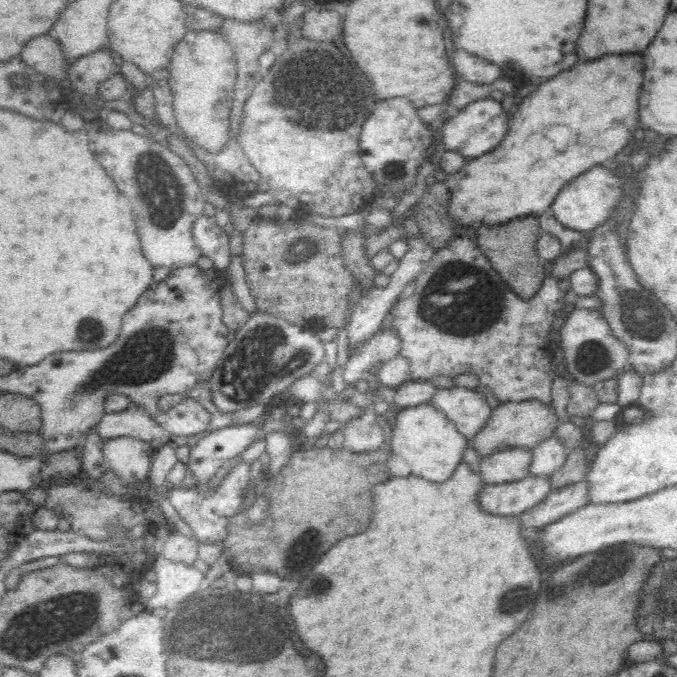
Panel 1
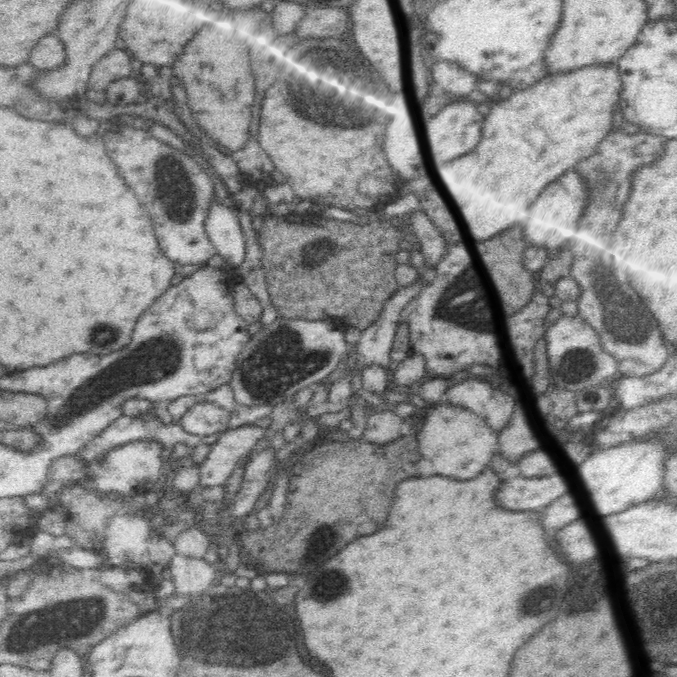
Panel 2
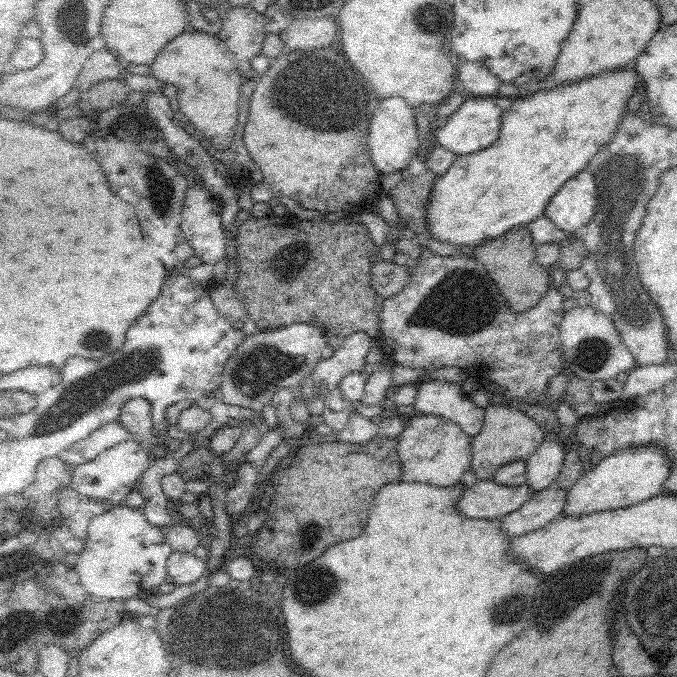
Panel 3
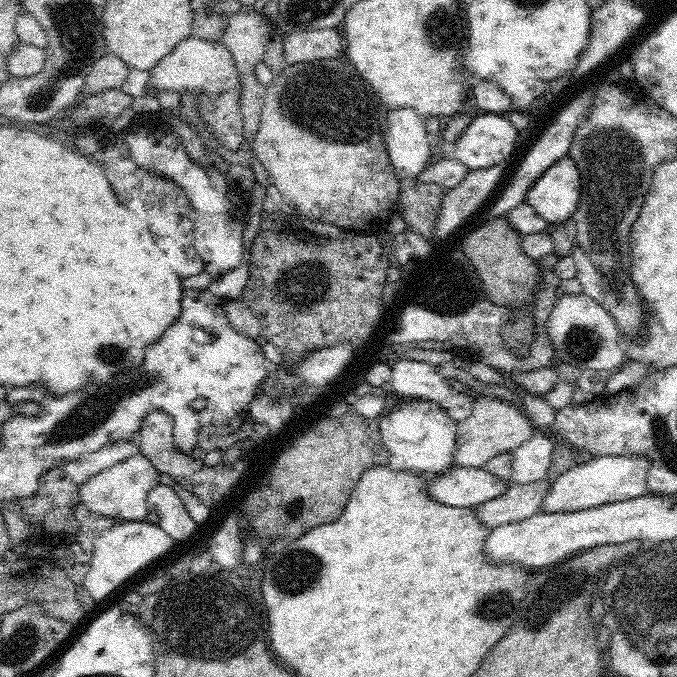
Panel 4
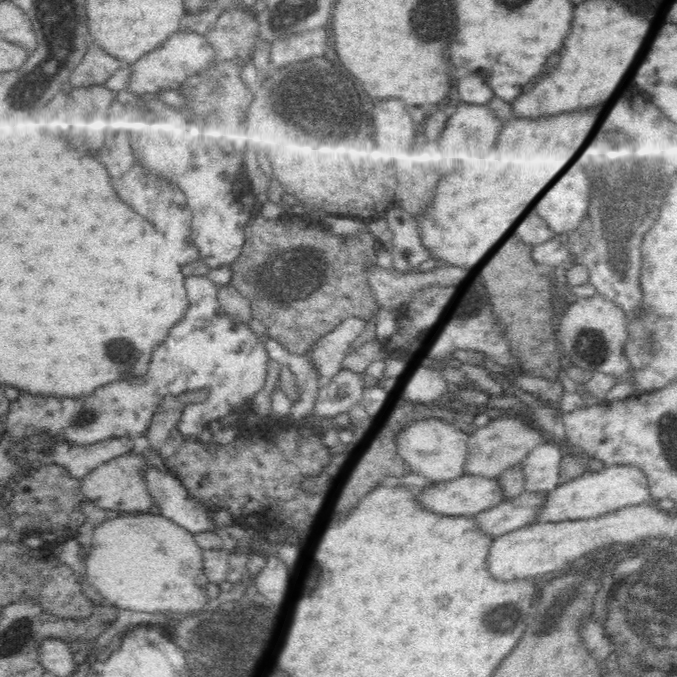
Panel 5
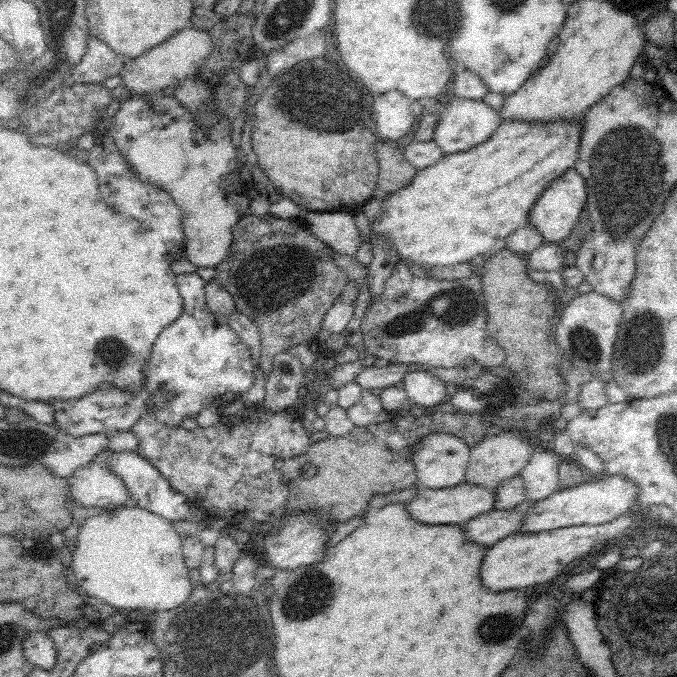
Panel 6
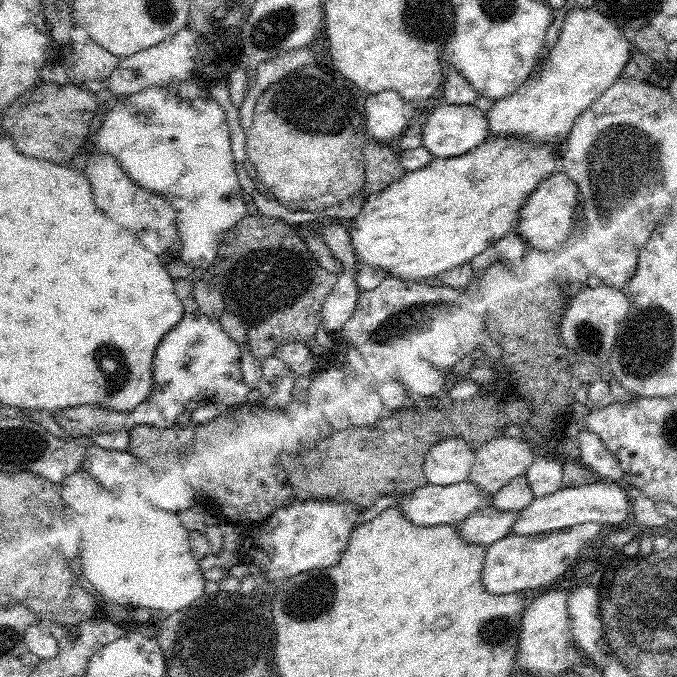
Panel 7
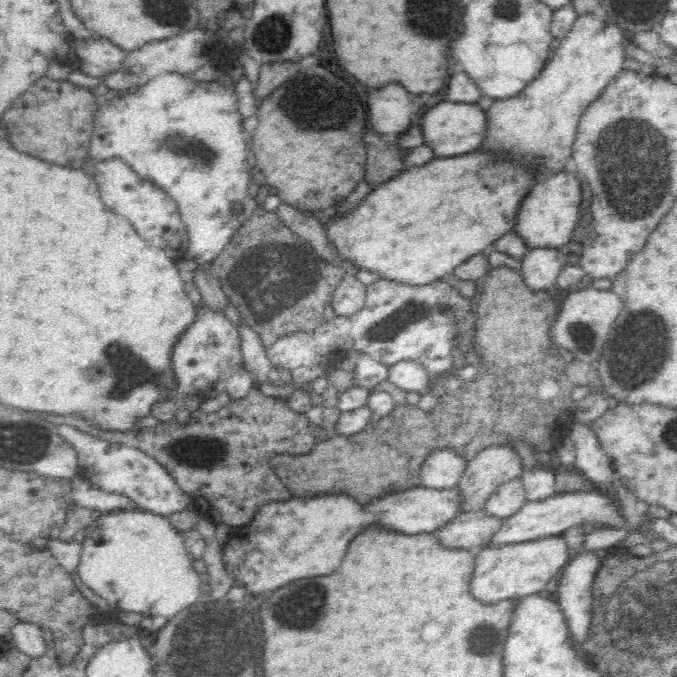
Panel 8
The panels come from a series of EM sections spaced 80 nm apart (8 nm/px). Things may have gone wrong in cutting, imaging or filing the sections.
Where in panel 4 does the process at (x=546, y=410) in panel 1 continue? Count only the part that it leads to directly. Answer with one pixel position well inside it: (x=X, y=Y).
(x=498, y=426)

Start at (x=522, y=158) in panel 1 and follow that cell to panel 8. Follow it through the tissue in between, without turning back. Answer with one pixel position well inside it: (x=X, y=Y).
(x=424, y=223)

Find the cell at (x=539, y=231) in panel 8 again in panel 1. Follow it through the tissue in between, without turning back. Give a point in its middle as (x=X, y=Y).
(x=587, y=203)

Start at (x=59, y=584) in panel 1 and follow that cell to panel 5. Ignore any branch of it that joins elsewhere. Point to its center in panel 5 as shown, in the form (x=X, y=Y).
(x=13, y=657)

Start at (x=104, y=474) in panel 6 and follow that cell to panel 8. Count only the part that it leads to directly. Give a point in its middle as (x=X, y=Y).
(x=83, y=494)

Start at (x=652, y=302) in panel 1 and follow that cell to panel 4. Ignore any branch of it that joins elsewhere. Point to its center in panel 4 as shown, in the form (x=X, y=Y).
(x=615, y=154)

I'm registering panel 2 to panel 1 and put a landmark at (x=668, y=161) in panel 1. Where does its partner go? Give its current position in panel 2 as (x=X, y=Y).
(x=650, y=164)

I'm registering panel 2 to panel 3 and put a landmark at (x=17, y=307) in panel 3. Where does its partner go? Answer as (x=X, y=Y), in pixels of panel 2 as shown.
(x=26, y=308)

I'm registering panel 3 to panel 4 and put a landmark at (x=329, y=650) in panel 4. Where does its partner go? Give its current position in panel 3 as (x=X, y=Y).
(x=342, y=663)

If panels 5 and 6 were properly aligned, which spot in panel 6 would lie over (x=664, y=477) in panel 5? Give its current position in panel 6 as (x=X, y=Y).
(x=662, y=481)

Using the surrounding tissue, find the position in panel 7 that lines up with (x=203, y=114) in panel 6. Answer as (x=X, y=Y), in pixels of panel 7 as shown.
(x=197, y=117)

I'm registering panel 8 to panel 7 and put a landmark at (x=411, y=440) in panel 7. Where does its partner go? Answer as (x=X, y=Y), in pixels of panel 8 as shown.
(x=405, y=443)

